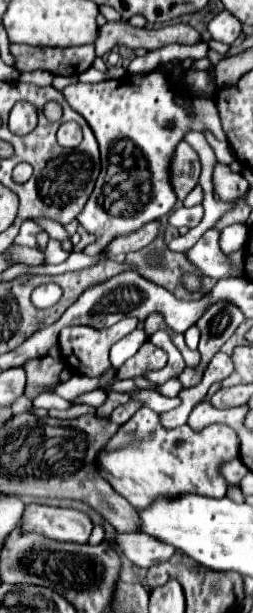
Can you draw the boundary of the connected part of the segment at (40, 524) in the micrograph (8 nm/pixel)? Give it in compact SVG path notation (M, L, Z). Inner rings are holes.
M27 504L21 520L21 534L41 534L57 542L85 544L91 536L93 522L83 510Z

